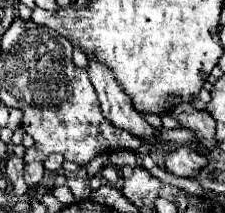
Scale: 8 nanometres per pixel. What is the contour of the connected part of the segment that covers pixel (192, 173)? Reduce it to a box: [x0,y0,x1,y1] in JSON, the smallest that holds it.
[165,146,207,178]

